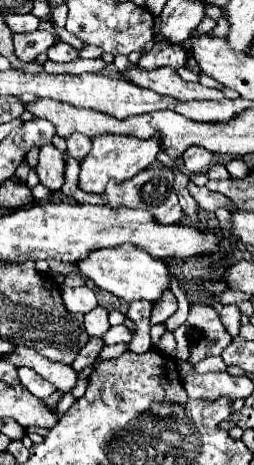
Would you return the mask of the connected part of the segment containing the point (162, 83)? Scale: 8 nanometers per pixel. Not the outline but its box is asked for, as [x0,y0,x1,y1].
[119,65,223,101]

